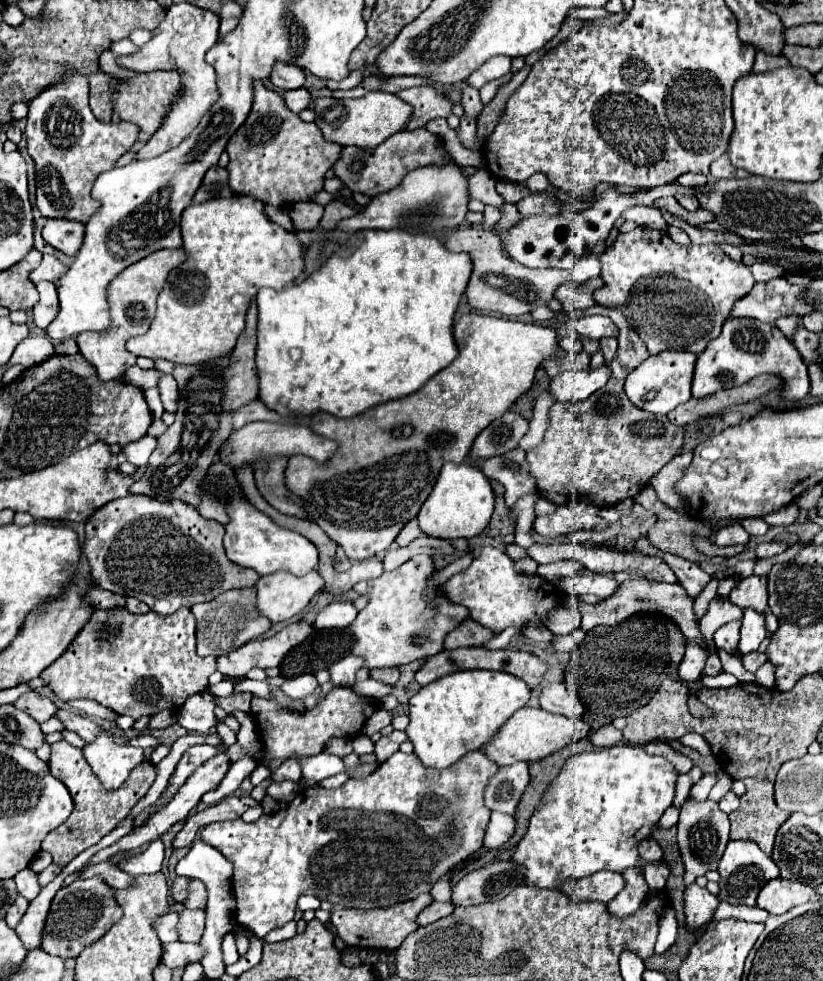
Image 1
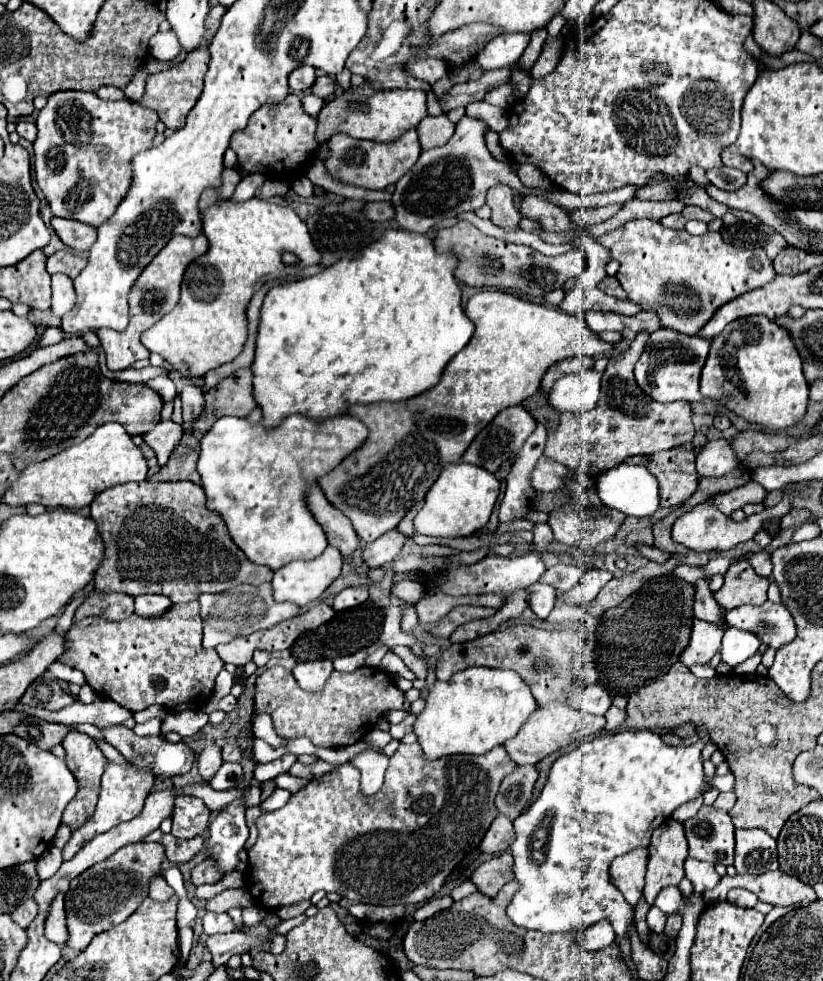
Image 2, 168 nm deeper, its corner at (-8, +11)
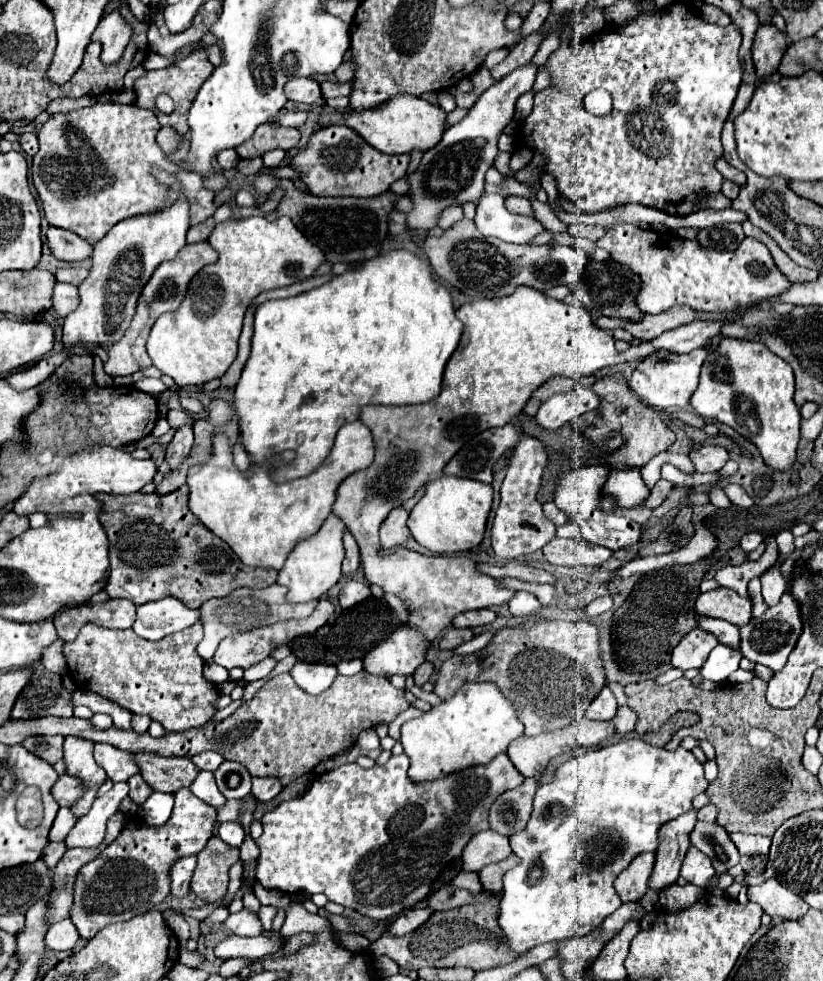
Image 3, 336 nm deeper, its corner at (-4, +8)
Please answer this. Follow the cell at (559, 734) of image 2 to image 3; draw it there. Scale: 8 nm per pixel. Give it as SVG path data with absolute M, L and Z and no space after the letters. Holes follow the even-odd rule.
M582 718L582 720L576 720L572 722L570 726L566 728L560 728L560 730L552 730L552 732L544 732L540 736L534 736L534 738L516 738L510 746L508 746L508 758L512 760L512 764L518 768L518 772L526 778L540 778L542 772L546 770L546 764L566 752L566 750L574 750L574 748L592 748L592 746L598 746L604 738L612 736L616 732L616 726L612 722L594 722L594 720L588 720L588 718Z

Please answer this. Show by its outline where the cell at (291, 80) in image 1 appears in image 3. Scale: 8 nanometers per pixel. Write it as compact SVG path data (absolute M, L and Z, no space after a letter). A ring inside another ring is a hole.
M294 78L286 84L286 96L288 100L292 102L298 102L298 104L318 104L322 100L322 94L320 94L320 84L314 80L314 78Z

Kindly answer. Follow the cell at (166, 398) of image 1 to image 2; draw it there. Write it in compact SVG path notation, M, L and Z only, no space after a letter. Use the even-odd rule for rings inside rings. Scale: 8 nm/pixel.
M188 383L180 391L180 399L182 399L182 411L184 411L184 425L182 427L190 429L190 423L202 413L202 407L204 407L202 389Z

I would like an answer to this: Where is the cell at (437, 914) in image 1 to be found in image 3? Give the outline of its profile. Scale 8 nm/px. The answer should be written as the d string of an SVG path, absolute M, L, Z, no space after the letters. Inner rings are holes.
M416 906L416 908L412 908L412 910L406 910L406 912L402 912L392 924L390 924L390 930L388 930L388 934L390 936L396 936L396 938L400 938L400 936L406 936L406 934L410 934L412 930L416 930L420 924L424 924L428 918L430 918L430 910L428 908L422 908L422 906Z

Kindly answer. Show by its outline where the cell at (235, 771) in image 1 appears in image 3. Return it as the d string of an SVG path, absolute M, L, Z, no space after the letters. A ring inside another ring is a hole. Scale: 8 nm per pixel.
M224 762L216 772L214 772L218 790L228 798L246 798L250 794L250 784L252 784L252 776L250 772L238 764L238 762Z

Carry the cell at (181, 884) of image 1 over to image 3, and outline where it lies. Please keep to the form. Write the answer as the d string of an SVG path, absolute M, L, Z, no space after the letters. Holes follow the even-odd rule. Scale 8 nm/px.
M212 836L206 844L206 848L202 852L196 854L198 858L198 864L196 864L196 870L194 870L194 876L192 876L192 892L202 898L204 902L218 902L224 898L226 894L226 888L228 888L228 870L232 864L238 862L238 848L230 848L226 842L222 842L218 836Z

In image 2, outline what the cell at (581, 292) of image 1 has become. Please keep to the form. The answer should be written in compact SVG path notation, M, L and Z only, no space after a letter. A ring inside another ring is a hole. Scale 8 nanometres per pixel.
M604 277L600 283L598 283L598 289L600 291L604 291L604 293L608 293L608 295L616 295L616 297L620 297L620 299L626 299L626 293L624 293L624 289L618 285L618 279L616 277Z

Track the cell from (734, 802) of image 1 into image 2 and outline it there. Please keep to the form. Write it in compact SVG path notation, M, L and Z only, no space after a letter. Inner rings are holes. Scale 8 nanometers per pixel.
M730 791L730 793L720 793L718 799L714 801L714 807L724 809L724 811L730 811L734 807L734 803L736 803L736 793Z

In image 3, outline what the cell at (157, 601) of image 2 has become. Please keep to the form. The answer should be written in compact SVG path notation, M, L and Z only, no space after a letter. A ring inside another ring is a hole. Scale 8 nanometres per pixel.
M162 598L156 602L148 602L138 606L138 618L134 622L134 632L144 640L162 640L174 632L196 624L200 618L198 610L186 608L176 598Z

